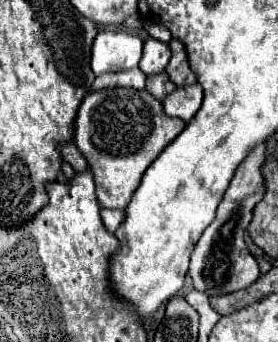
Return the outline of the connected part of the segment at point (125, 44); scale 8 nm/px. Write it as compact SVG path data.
M127 31L97 33L91 49L91 69L95 75L133 69L141 59L141 39Z

